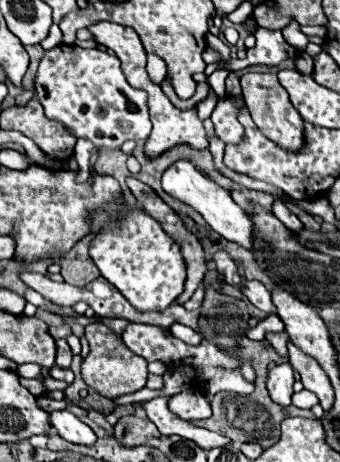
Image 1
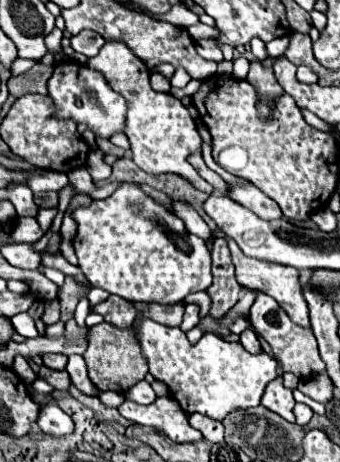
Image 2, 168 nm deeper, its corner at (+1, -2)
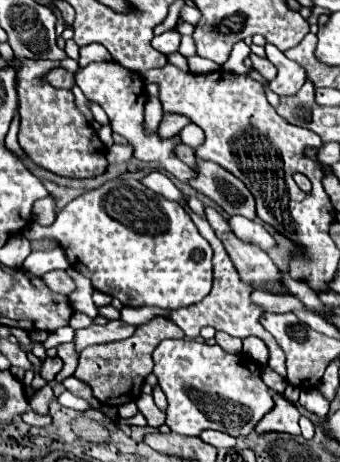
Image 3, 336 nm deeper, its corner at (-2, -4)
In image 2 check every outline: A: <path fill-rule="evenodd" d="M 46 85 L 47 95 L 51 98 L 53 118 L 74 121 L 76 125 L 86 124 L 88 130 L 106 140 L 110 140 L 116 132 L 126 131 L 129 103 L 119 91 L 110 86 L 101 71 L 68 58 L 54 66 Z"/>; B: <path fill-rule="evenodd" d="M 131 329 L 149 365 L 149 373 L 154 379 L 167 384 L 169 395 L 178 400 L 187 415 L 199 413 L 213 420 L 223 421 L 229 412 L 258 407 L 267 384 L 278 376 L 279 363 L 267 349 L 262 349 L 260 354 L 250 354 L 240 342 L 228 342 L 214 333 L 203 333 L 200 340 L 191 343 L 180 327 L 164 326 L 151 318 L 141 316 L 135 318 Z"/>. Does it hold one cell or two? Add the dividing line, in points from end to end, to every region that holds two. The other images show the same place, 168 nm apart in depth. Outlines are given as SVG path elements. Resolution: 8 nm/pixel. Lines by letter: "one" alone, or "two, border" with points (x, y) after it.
A: one
B: one

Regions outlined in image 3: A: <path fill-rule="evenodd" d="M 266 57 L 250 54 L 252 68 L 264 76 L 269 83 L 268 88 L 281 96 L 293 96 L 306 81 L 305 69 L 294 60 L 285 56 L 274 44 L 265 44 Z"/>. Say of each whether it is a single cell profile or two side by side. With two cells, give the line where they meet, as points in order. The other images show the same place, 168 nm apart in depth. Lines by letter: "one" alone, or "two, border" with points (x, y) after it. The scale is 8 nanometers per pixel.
A: two, border (265, 57), (273, 64), (276, 72), (270, 81)

